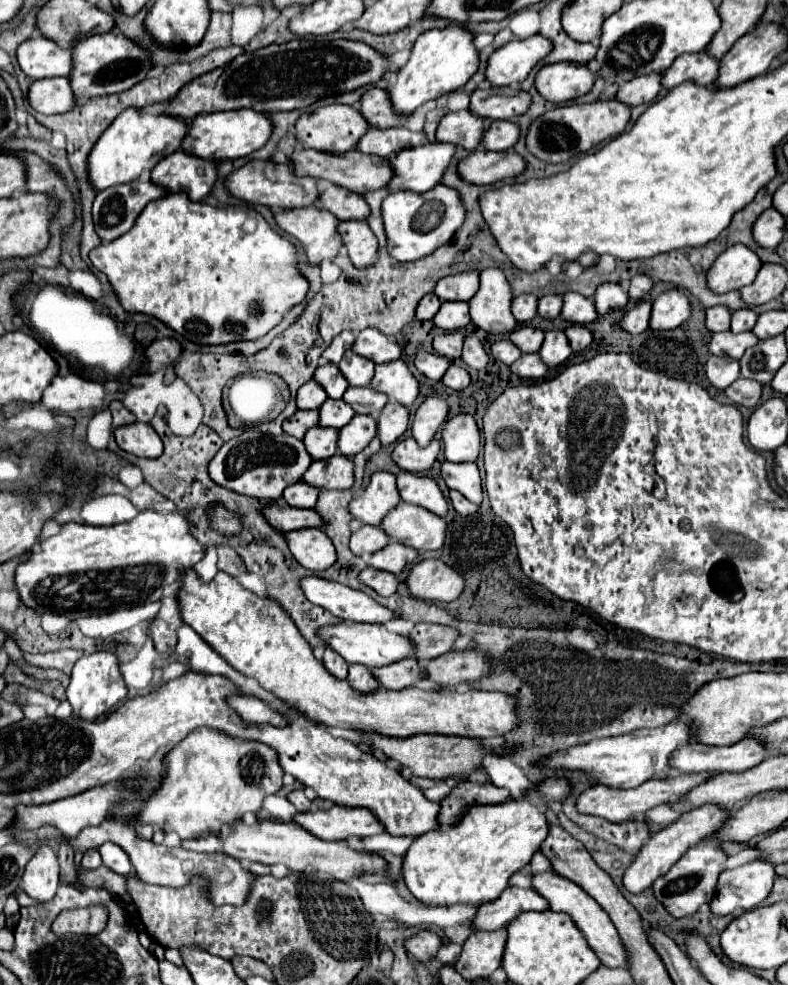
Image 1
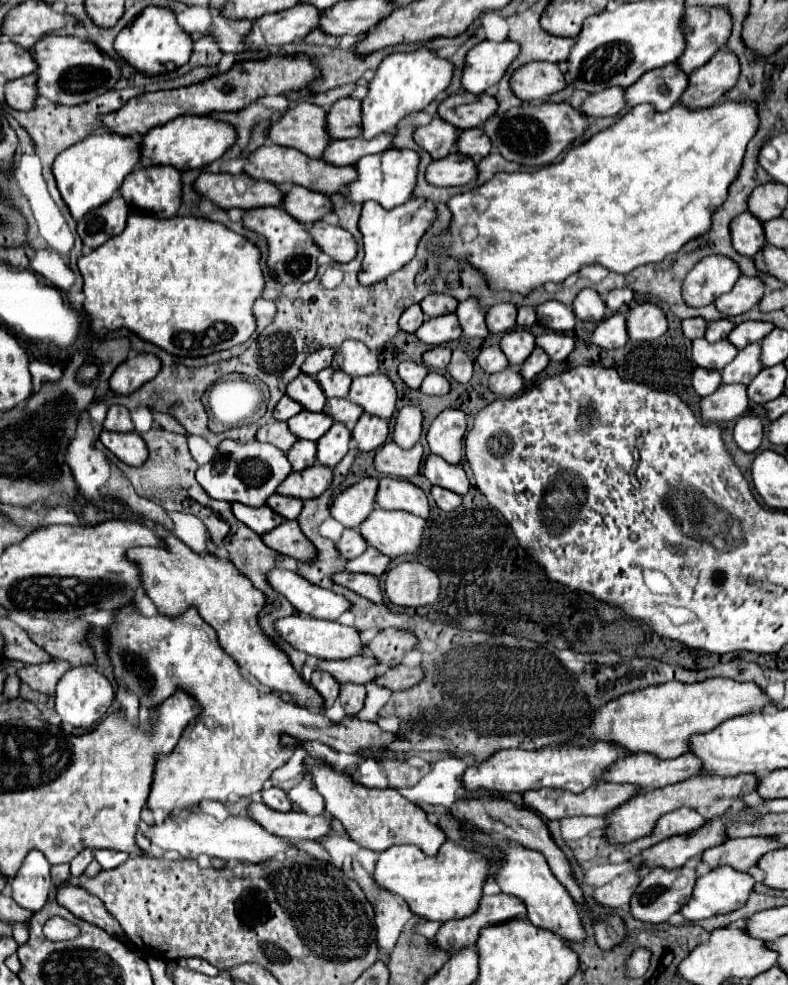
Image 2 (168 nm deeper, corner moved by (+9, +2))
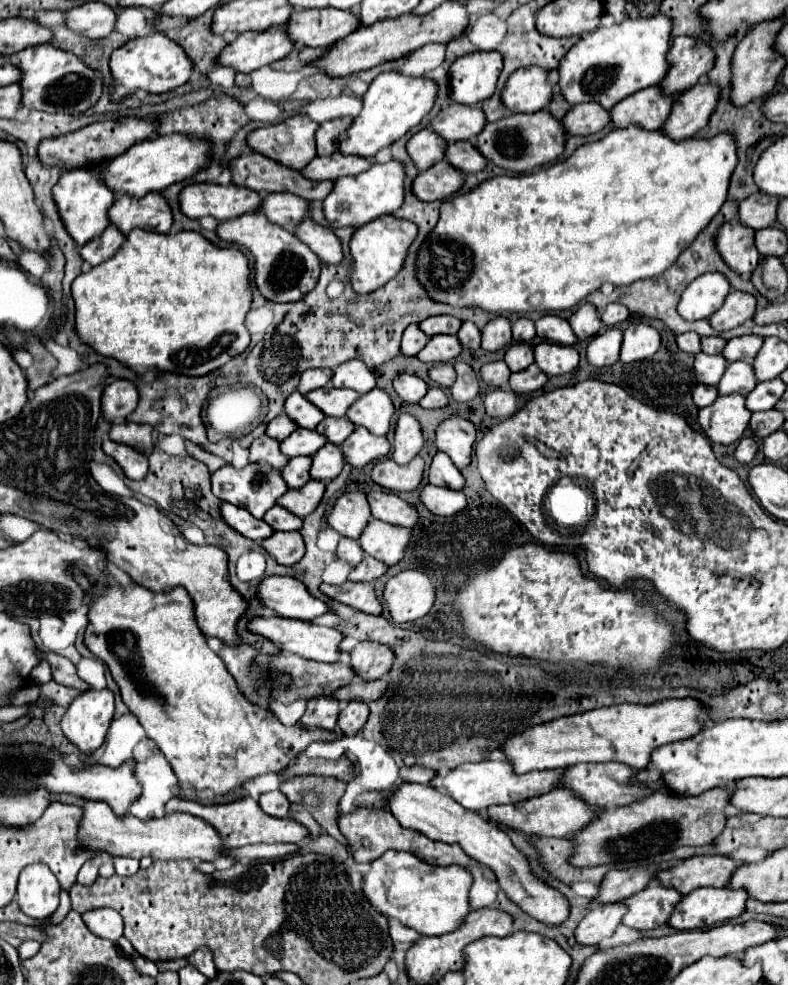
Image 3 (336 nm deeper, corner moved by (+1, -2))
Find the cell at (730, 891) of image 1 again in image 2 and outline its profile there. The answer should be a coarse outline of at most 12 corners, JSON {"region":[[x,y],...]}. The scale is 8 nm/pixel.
{"region":[[718,867],[680,913],[700,921],[746,903],[752,875]]}

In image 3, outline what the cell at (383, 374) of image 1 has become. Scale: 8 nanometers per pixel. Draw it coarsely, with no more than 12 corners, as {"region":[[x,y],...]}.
{"region":[[378,387],[364,393],[346,413],[354,425],[388,433],[392,399]]}

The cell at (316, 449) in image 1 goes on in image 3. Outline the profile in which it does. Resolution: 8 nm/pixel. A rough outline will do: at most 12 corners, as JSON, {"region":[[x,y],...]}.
{"region":[[290,459],[282,469],[288,487],[298,489],[310,481],[310,459]]}

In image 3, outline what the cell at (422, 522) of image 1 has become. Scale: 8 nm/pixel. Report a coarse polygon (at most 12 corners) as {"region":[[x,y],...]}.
{"region":[[370,519],[358,543],[366,555],[396,565],[412,527]]}

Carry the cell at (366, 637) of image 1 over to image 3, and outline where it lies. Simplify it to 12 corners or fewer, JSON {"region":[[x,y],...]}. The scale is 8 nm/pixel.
{"region":[[256,617],[250,631],[312,661],[340,659],[342,633],[310,621]]}

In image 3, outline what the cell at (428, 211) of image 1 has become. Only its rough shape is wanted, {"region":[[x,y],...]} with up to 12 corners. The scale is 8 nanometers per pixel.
{"region":[[380,215],[358,227],[352,289],[394,279],[418,235],[416,223]]}

